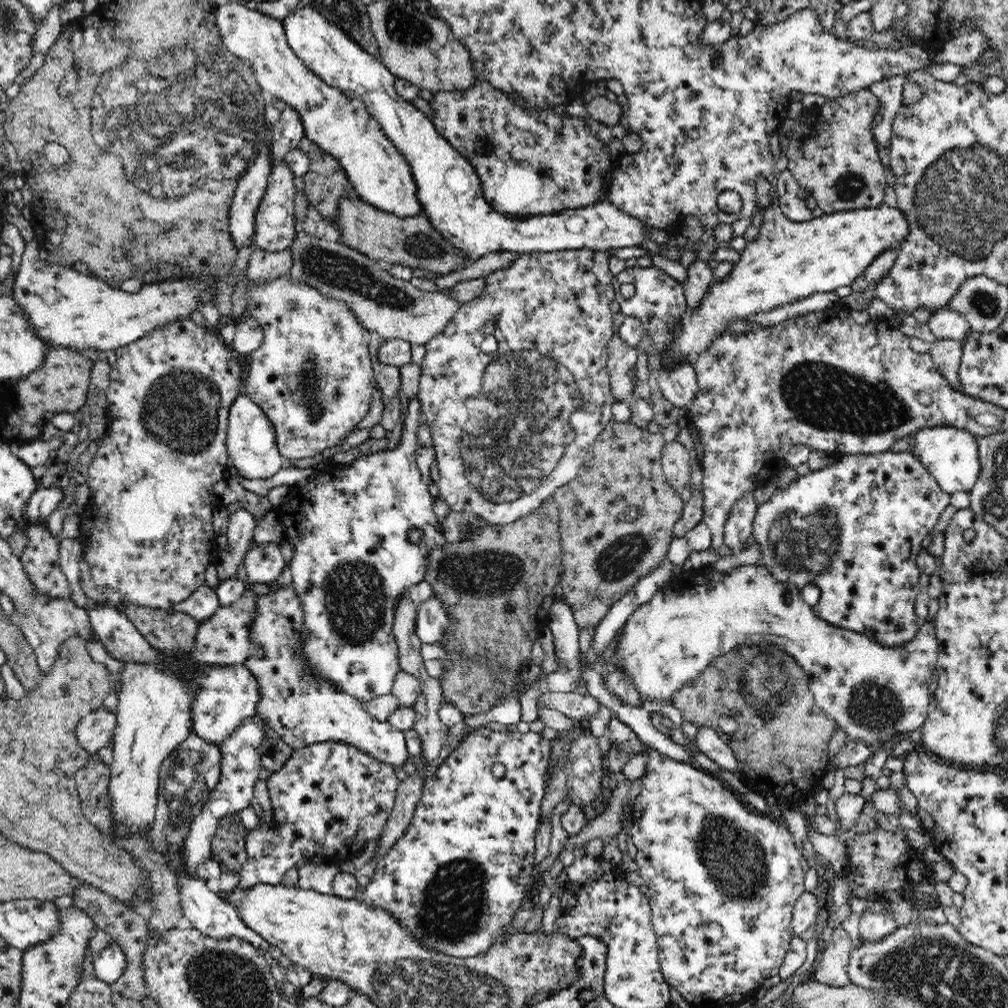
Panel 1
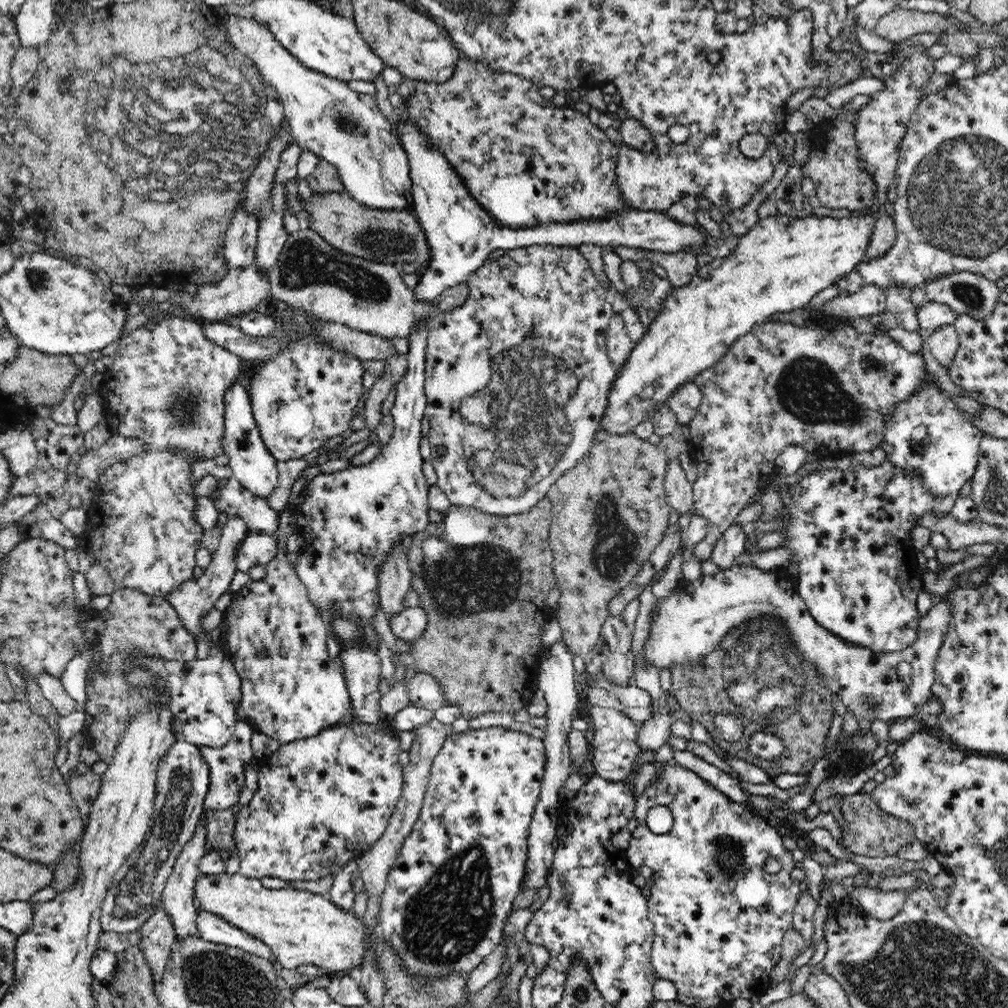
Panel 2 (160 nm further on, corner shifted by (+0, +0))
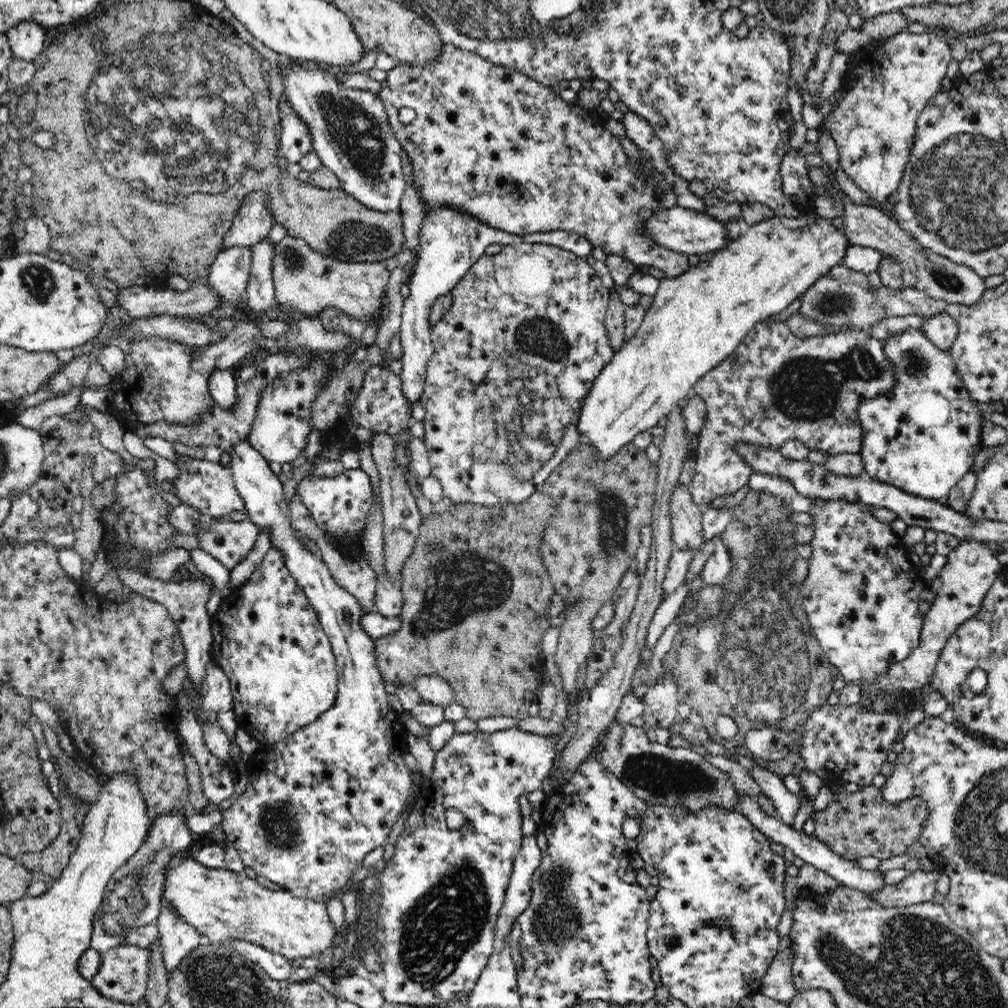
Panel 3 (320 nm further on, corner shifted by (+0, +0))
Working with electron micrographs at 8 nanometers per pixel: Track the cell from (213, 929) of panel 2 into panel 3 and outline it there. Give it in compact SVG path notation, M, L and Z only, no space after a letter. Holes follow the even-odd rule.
M230 939L228 946L236 949L246 960L263 967L270 978L280 981L293 977L292 963L282 955L270 952L256 943L246 942L244 939Z

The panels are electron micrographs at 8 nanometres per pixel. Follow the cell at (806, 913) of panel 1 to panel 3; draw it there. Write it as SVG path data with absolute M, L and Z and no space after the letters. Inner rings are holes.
M787 948L778 952L762 977L761 993L778 1002L790 1002L797 993L792 979L793 952Z

